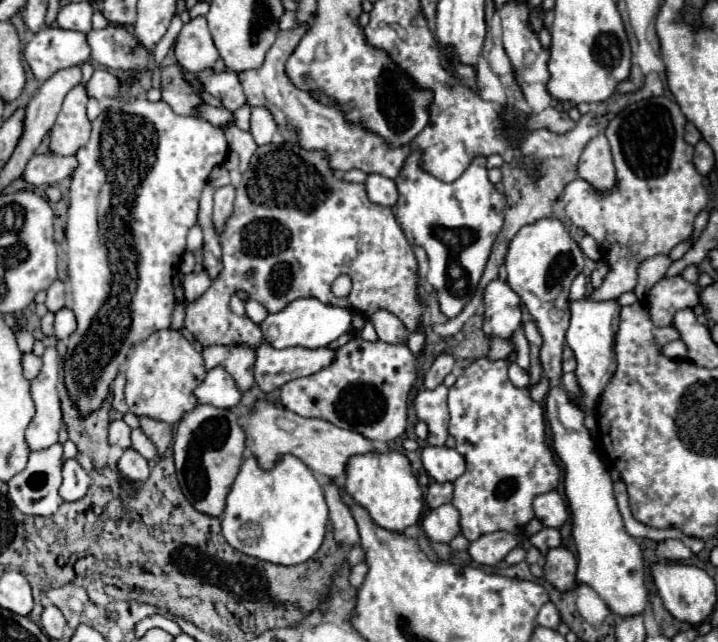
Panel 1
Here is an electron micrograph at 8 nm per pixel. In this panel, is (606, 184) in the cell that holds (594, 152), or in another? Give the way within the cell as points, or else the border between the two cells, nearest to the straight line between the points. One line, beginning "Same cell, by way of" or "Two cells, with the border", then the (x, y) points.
Same cell, by way of (592, 169)

